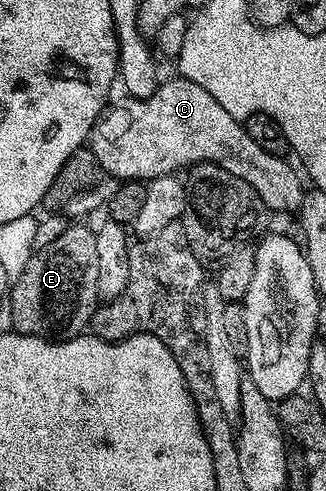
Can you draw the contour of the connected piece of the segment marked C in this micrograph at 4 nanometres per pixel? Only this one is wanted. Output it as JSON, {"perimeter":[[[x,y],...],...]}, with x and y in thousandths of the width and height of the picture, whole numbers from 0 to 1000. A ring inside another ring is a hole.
{"perimeter":[[[552,155],[531,159],[512,167],[497,165],[457,200],[371,196],[371,202],[350,202],[319,218],[285,257],[273,285],[273,301],[304,326],[313,348],[331,360],[377,371],[442,369],[546,352],[543,346],[577,344],[613,330],[660,332],[663,338],[693,342],[699,350],[767,375],[831,432],[914,430],[936,381],[926,379],[902,342],[877,328],[880,322],[798,301],[755,269],[742,246],[709,236],[617,173]]]}

